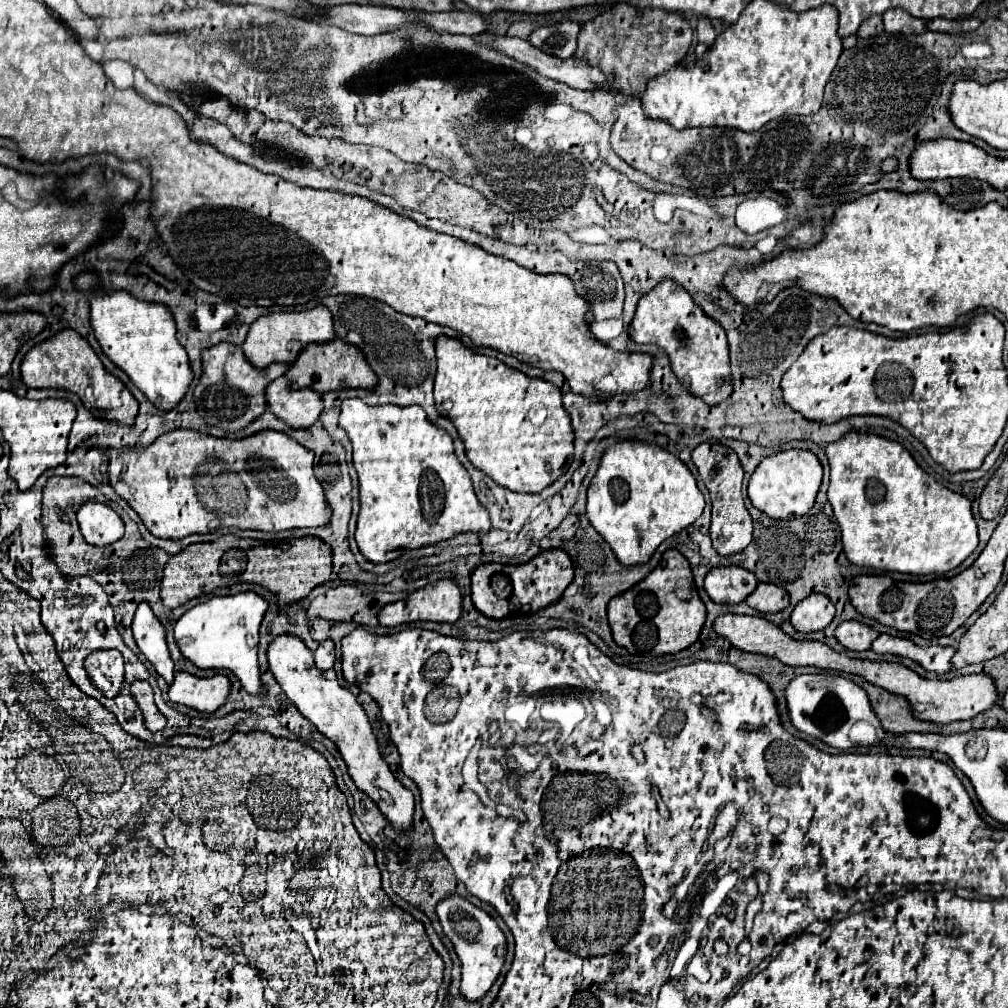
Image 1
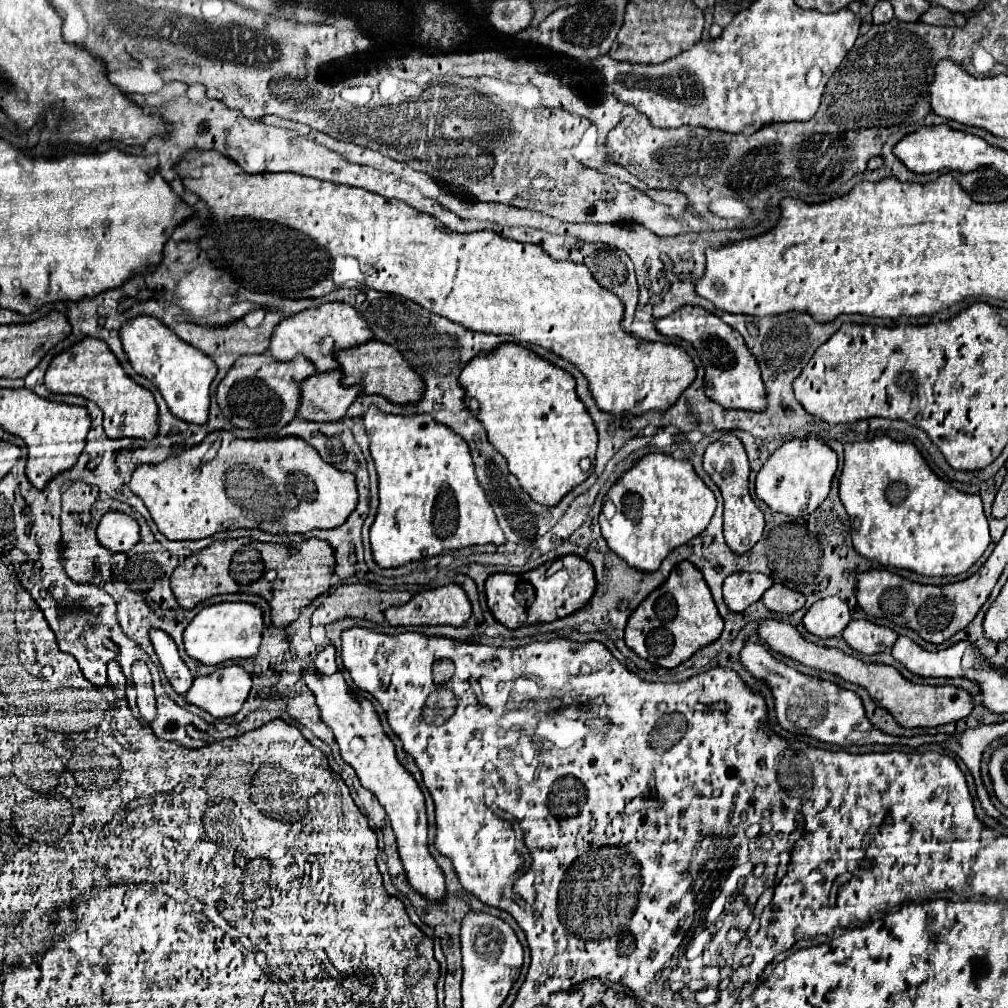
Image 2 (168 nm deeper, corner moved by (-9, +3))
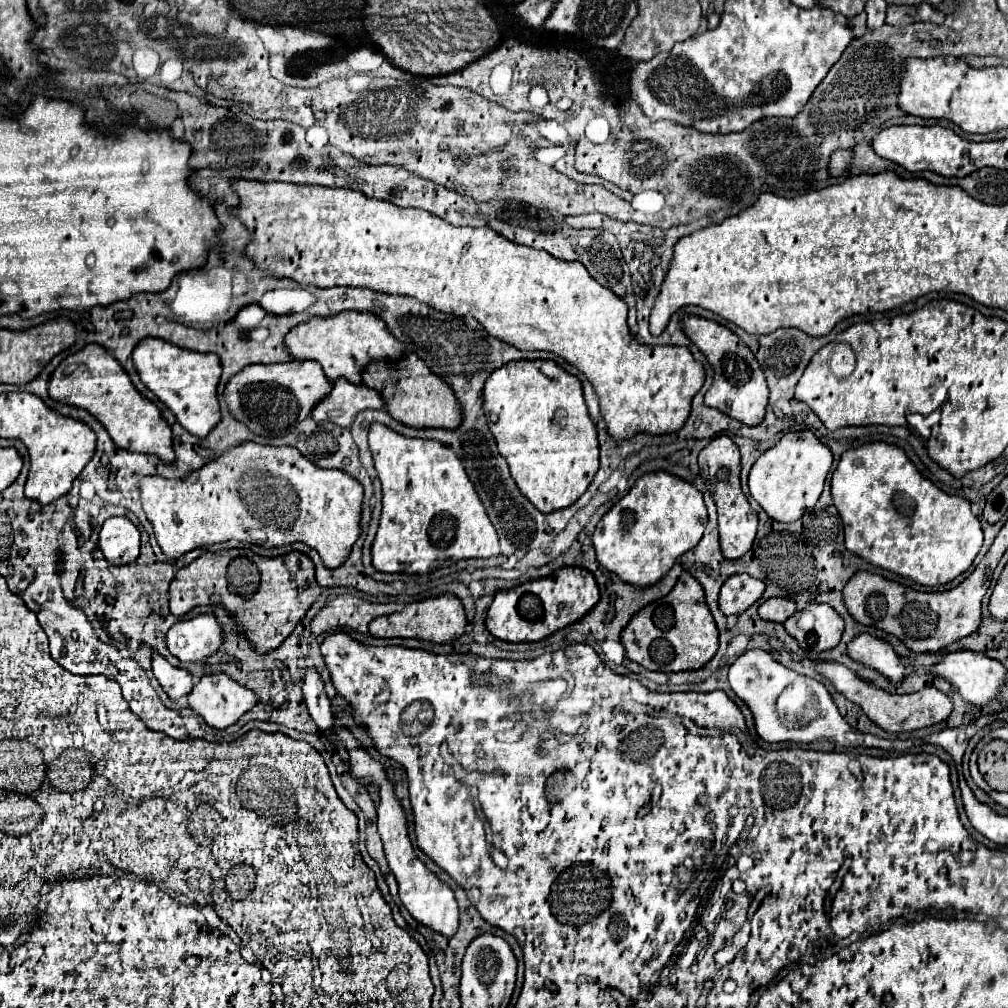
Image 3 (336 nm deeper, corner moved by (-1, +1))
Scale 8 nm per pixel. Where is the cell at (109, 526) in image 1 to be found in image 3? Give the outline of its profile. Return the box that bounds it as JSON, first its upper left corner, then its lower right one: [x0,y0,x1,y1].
[98,517,140,565]

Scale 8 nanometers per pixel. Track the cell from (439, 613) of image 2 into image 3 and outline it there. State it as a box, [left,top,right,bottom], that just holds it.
[370,593,466,643]

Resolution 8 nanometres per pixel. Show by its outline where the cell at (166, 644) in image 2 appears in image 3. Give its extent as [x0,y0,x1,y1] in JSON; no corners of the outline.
[152,649,194,701]

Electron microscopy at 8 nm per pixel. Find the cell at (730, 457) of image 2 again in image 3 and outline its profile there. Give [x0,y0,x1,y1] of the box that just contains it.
[698,435,758,559]

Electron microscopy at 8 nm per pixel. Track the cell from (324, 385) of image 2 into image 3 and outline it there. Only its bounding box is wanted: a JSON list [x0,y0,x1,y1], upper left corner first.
[310,379,384,427]

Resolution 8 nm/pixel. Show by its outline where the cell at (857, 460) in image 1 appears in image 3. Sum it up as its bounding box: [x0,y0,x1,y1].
[832,441,982,585]

